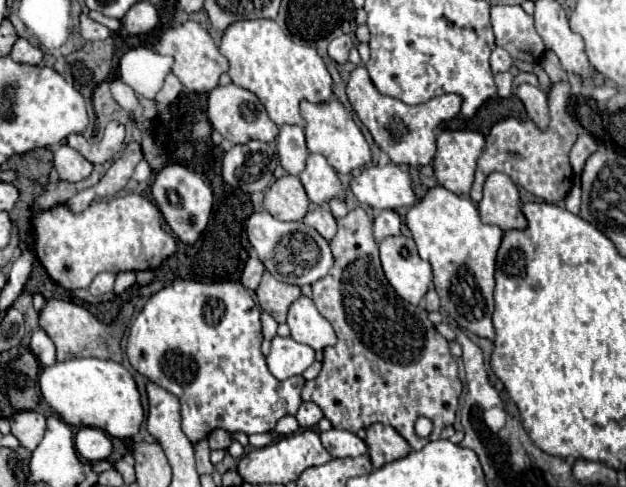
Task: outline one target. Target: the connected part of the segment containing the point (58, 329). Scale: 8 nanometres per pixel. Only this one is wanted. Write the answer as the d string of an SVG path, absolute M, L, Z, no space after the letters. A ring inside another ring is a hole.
M49 299L45 309L39 315L39 325L47 331L47 335L53 339L57 347L57 361L67 361L73 357L97 357L97 359L111 359L121 361L121 347L119 341L125 331L125 323L121 323L121 329L103 325L95 315L91 315L85 307L75 305L71 301L61 299Z

